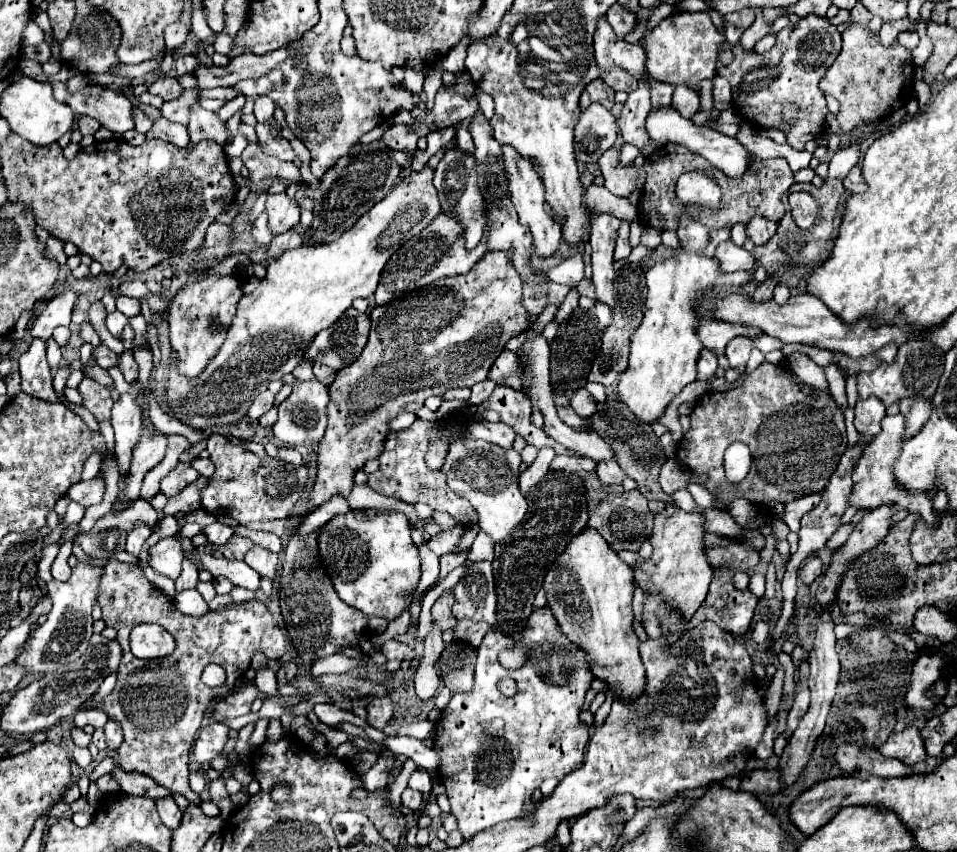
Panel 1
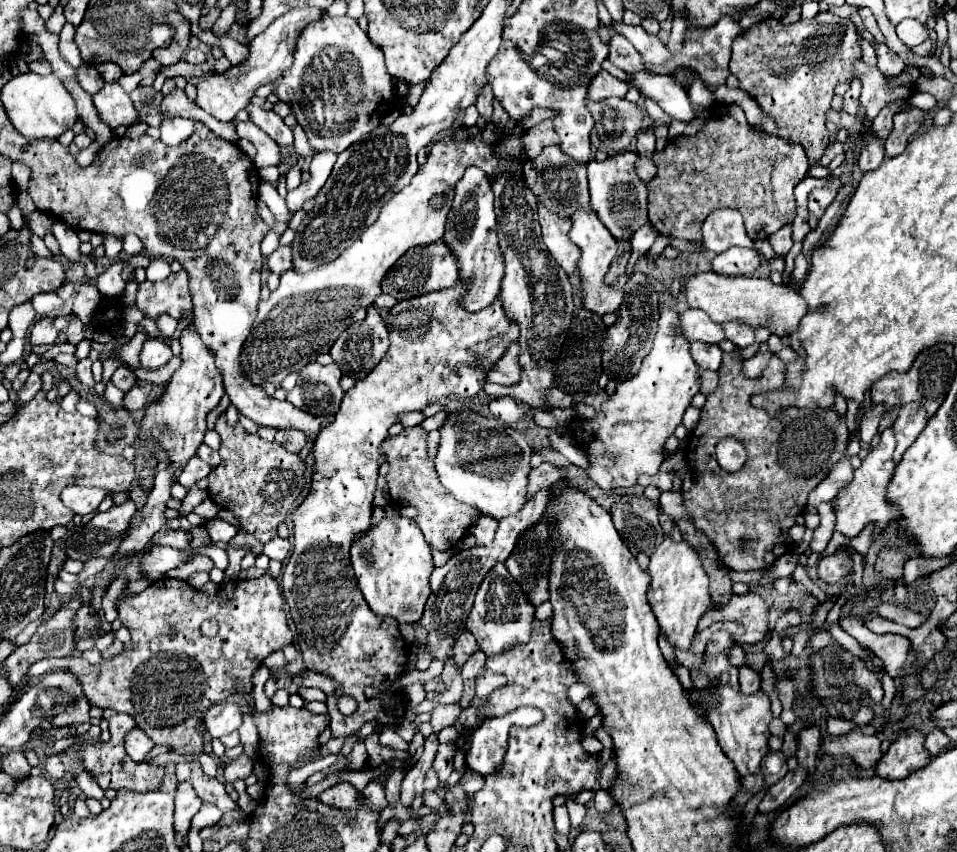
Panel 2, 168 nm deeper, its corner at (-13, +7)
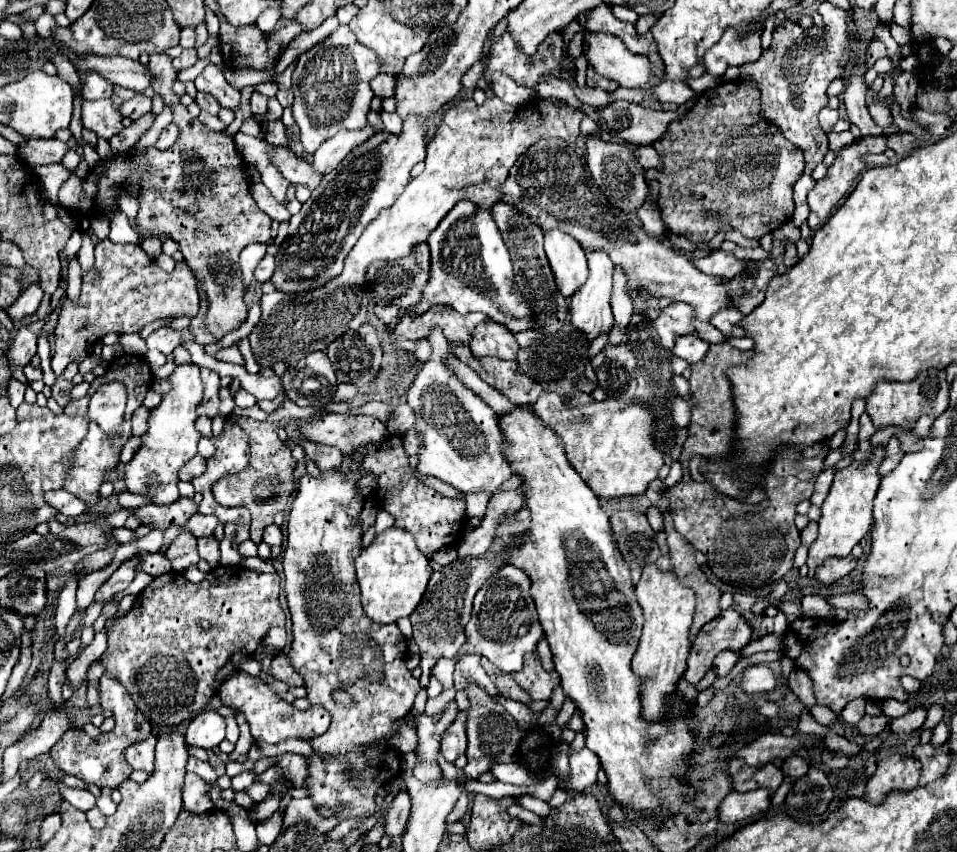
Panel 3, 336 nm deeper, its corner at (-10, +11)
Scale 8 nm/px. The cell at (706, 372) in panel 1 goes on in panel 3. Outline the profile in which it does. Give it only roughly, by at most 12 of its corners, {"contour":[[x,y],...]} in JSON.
{"contour":[[695,334],[675,340],[673,356],[695,364],[709,344]]}

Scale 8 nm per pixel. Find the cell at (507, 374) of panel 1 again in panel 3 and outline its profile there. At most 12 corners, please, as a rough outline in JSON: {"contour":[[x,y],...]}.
{"contour":[[489,319],[473,330],[477,358],[515,360],[513,333]]}

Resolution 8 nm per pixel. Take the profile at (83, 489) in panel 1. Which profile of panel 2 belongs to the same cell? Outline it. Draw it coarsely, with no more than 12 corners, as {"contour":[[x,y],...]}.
{"contour":[[68,486],[60,498],[76,514],[92,514],[110,492]]}

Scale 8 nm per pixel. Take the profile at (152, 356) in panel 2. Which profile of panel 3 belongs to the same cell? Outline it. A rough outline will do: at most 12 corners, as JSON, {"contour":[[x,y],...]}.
{"contour":[[161,328],[147,338],[147,348],[173,352],[193,342],[193,332]]}

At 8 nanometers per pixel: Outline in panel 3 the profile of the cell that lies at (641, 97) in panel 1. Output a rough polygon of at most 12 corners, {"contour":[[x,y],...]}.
{"contour":[[638,146],[634,157],[645,166],[659,170],[661,158],[653,146]]}

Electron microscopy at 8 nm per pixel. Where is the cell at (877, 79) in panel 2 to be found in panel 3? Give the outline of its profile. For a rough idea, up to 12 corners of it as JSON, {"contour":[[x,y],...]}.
{"contour":[[873,102],[869,112],[877,126],[893,124],[891,108]]}

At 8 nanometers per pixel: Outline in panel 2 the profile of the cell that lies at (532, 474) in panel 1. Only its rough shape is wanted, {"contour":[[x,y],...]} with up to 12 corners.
{"contour":[[538,490],[514,520],[500,520],[490,546],[454,554],[430,576],[420,650],[446,658],[464,630],[484,574],[544,514]]}

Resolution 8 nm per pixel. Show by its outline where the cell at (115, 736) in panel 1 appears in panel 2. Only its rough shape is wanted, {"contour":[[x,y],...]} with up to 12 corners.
{"contour":[[132,728],[124,748],[134,762],[142,762],[154,748],[152,740]]}

